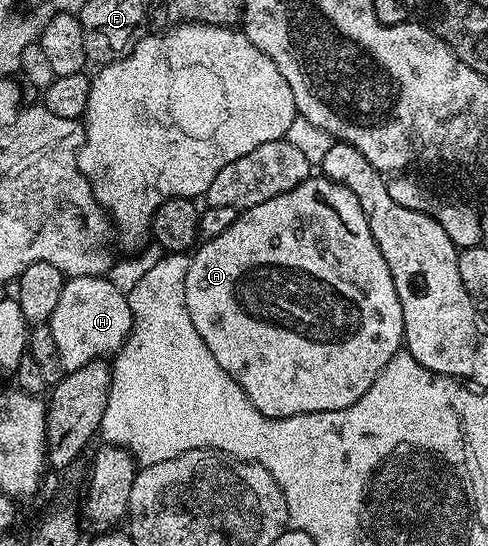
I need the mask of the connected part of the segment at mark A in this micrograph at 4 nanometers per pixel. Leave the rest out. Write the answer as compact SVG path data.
M322 174L308 176L305 182L301 182L301 186L293 186L293 190L277 198L269 198L269 202L242 209L236 215L233 226L229 226L229 230L217 234L217 238L212 240L203 240L194 249L189 262L189 274L185 274L185 306L189 310L189 318L193 318L193 326L197 326L197 334L201 334L213 358L217 358L221 370L225 370L234 378L237 386L241 386L241 390L249 398L249 402L253 402L253 406L270 420L353 406L353 402L357 402L357 398L361 398L361 394L369 390L377 374L385 370L387 363L405 344L401 298L397 298L393 274L389 274L389 266L369 230L365 210L361 210L361 202L357 202L357 194L353 194L353 190L333 182Z

